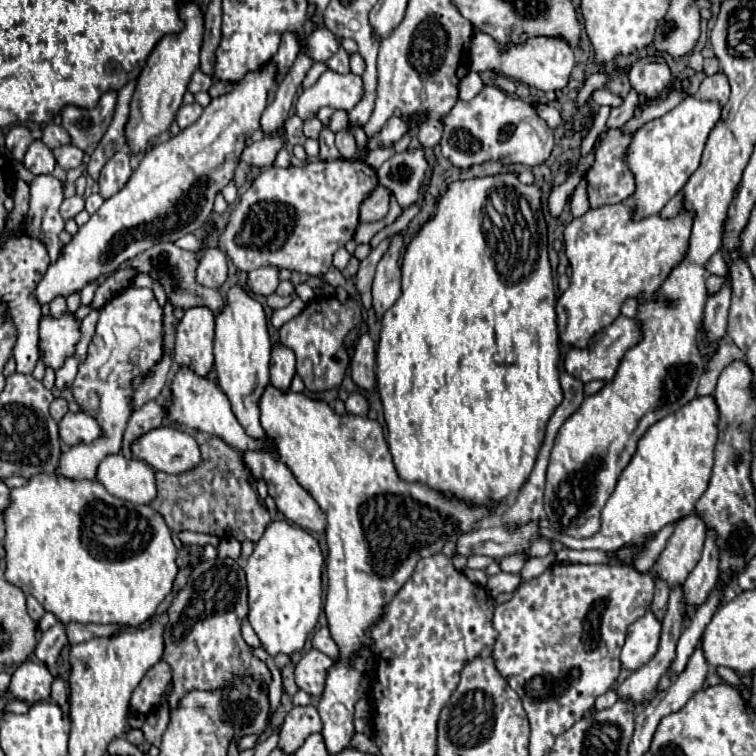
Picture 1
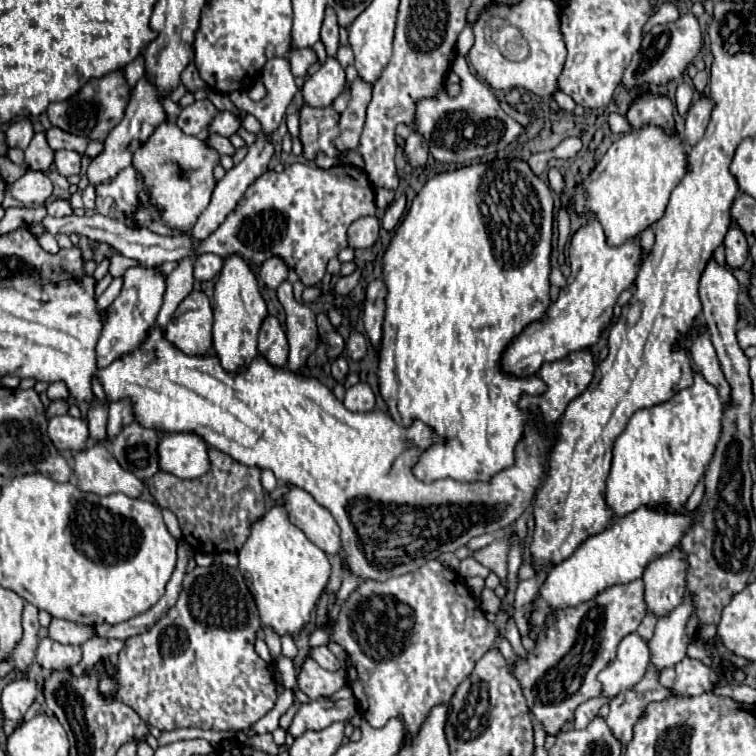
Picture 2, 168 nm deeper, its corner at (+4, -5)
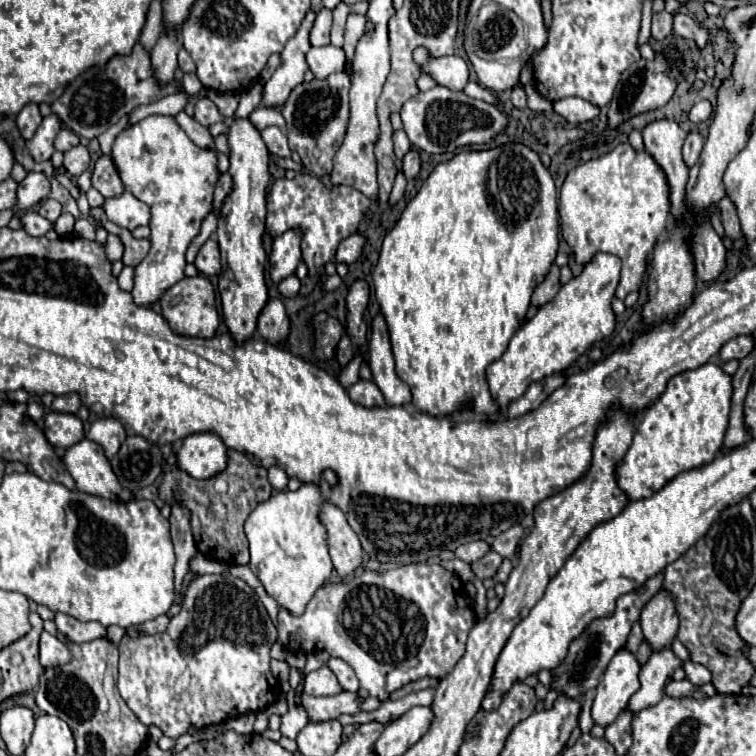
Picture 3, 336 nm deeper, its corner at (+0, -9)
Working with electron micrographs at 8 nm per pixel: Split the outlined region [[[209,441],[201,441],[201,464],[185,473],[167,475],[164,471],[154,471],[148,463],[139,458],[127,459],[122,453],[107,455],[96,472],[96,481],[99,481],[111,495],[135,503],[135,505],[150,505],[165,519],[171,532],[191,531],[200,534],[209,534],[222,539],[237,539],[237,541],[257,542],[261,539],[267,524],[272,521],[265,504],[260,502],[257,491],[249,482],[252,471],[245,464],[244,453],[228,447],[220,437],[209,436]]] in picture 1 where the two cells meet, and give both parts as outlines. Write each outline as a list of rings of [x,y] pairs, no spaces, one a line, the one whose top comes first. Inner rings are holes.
[[[209,436],[209,441],[201,441],[201,464],[185,473],[167,475],[164,471],[154,471],[156,483],[156,497],[151,500],[150,507],[165,519],[171,532],[191,531],[200,534],[209,534],[222,539],[237,539],[237,541],[257,542],[261,539],[267,524],[272,521],[265,504],[260,502],[257,491],[249,482],[252,471],[245,464],[244,453],[228,447],[220,437]]]
[[[122,453],[107,455],[99,463],[96,481],[111,495],[135,505],[150,505],[156,497],[153,468],[139,458],[127,459]]]

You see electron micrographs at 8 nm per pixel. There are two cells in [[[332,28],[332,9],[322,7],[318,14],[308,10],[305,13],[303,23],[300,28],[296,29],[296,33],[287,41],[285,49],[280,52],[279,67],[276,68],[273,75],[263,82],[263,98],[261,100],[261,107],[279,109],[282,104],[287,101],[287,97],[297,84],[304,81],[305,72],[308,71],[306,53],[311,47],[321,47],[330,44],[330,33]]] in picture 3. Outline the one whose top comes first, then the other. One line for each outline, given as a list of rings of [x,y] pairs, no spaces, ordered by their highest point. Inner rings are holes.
[[[322,7],[318,12],[314,26],[310,31],[310,44],[312,47],[327,46],[330,44],[332,28],[332,9]]]
[[[308,10],[300,28],[296,29],[296,33],[287,41],[285,49],[280,52],[279,67],[267,81],[263,82],[261,107],[281,108],[293,88],[304,81],[305,72],[308,71],[306,53],[312,47],[310,31],[316,16],[315,12]]]

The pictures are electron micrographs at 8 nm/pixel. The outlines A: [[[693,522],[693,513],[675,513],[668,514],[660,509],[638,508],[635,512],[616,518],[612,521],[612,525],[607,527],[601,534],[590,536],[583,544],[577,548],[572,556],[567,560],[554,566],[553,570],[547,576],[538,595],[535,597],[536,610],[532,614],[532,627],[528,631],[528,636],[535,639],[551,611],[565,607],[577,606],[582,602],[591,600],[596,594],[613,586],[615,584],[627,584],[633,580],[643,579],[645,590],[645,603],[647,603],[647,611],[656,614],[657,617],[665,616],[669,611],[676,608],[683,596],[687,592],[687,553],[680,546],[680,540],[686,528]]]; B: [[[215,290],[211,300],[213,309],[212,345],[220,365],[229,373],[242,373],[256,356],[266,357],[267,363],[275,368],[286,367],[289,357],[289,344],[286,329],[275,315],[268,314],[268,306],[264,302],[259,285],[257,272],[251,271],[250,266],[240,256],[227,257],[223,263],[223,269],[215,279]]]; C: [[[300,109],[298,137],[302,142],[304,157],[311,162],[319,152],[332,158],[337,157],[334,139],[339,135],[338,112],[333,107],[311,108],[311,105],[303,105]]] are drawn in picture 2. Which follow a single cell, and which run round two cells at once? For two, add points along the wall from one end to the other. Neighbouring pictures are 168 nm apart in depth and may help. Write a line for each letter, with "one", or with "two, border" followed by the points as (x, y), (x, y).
A: two, border (679, 545), (677, 544), (669, 551), (657, 555), (644, 568), (642, 578)
B: two, border (268, 314), (258, 331), (257, 350), (260, 355)
C: one

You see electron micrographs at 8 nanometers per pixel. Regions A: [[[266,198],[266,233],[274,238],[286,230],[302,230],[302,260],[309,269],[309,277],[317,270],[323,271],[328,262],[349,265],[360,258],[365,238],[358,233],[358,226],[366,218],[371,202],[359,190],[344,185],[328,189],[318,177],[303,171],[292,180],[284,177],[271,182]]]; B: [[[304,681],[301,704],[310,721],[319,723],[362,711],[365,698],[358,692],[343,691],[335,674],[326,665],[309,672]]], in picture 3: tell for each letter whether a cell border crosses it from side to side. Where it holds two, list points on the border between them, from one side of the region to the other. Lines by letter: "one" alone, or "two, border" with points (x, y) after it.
A: two, border (357, 233), (351, 233), (338, 245), (334, 252), (334, 261)
B: two, border (303, 691), (316, 696), (332, 695), (342, 691)

